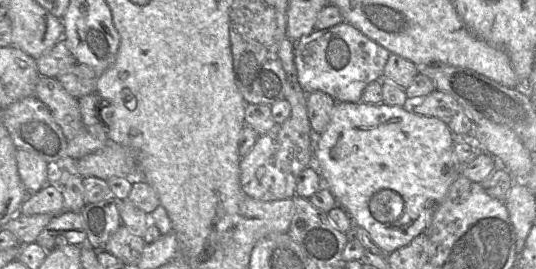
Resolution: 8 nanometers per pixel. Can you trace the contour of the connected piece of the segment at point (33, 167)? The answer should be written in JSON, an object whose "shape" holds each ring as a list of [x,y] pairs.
{"shape":[[[17,149],[16,160],[20,179],[29,194],[39,191],[51,182],[54,167],[39,155]]]}

